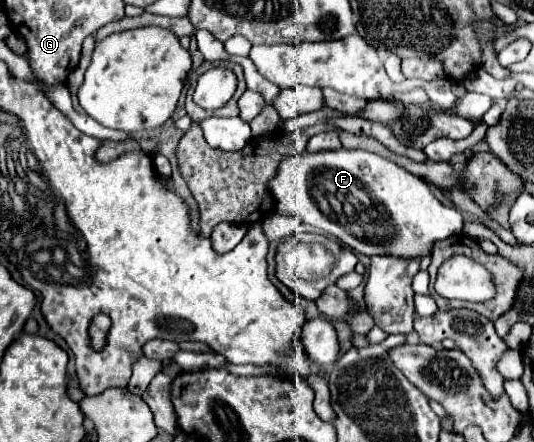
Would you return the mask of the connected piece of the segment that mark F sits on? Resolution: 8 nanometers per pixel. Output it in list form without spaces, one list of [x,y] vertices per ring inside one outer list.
[[[339,148],[321,150],[317,154],[291,154],[279,162],[279,170],[267,186],[275,198],[277,214],[295,216],[297,220],[329,236],[335,236],[351,250],[365,256],[391,254],[399,258],[421,258],[431,252],[433,242],[439,242],[463,230],[463,214],[457,208],[441,204],[421,178],[395,166],[391,160],[367,150]]]

